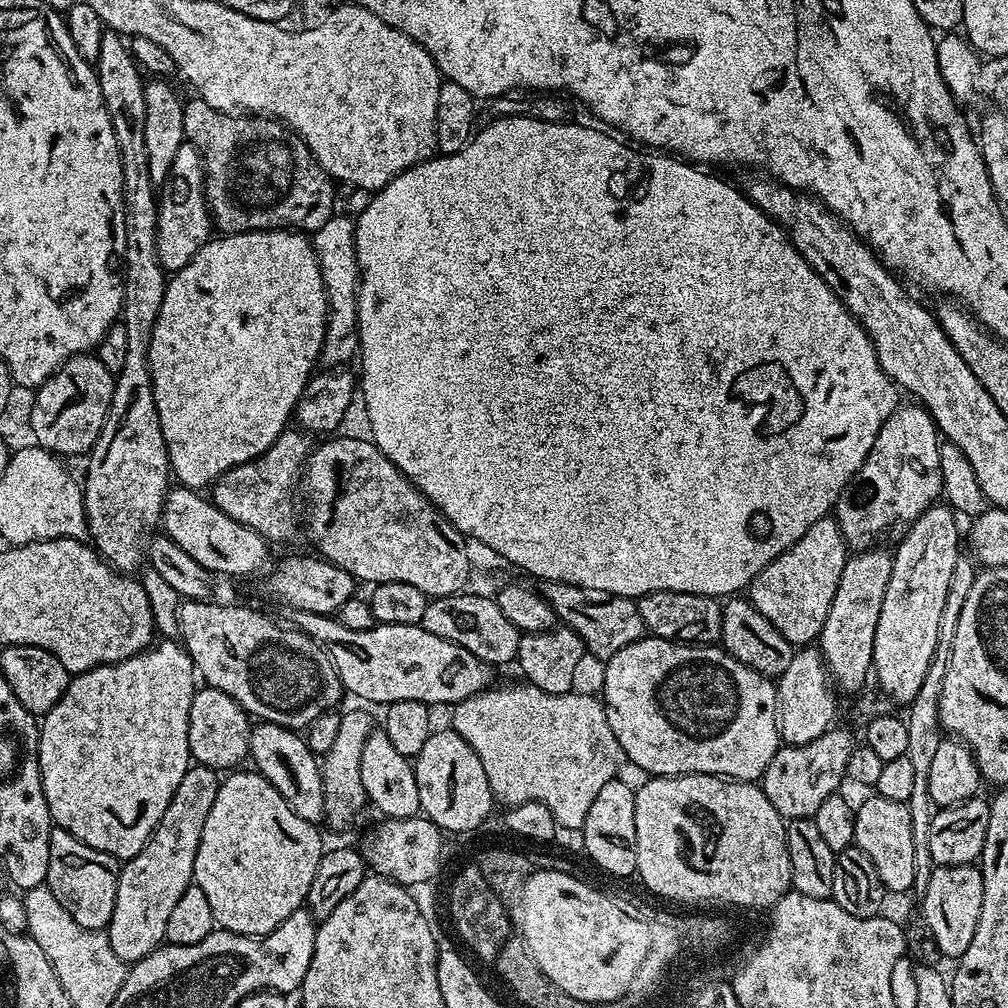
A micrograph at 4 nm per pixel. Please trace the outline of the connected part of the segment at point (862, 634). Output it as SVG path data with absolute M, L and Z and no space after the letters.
M866 548L853 553L839 575L838 588L831 599L823 630L818 637L818 650L828 665L829 673L837 687L859 691L866 676L870 674L873 656L874 634L878 614L890 578L892 559L889 553L875 548Z

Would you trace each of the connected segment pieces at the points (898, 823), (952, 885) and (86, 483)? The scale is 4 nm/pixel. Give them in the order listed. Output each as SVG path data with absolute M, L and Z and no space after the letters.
M872 794L858 805L855 813L855 847L861 848L866 858L874 862L874 870L878 870L878 878L887 891L909 891L915 880L915 846L907 804Z
M946 864L933 867L929 884L922 893L924 920L930 940L944 956L959 958L970 946L974 929L978 926L978 914L982 914L982 874L976 864Z
M139 347L130 349L122 370L115 377L108 417L87 460L88 477L82 480L87 535L96 551L117 572L135 573L135 568L141 567L140 559L143 561L146 556L148 531L161 523L170 487L168 451L158 422L152 373Z

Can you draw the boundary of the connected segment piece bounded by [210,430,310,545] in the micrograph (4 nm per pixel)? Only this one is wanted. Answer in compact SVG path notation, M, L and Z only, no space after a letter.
M286 430L262 455L223 472L210 488L210 499L222 514L254 529L273 545L284 544L296 536L296 504L292 501L292 491L299 480L301 483L302 469L310 455L309 437L303 431L292 431Z

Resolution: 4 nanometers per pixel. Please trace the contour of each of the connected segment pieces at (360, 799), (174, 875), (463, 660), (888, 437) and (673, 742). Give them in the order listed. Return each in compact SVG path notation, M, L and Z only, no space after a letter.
M356 708L353 712L344 712L340 717L338 738L334 738L334 746L322 758L325 808L327 823L336 828L344 828L356 816L356 811L366 804L364 787L362 786L362 746L372 733L374 721L368 712Z
M203 766L189 767L182 782L178 782L178 790L174 790L174 798L170 798L170 806L166 806L166 814L162 814L158 826L152 831L148 845L134 859L127 861L121 867L118 890L114 898L114 914L110 918L106 931L114 954L118 954L118 958L122 958L125 965L135 964L137 960L149 956L155 948L165 943L164 935L166 922L170 918L170 910L174 910L178 898L182 898L182 894L193 883L194 858L198 854L202 826L206 822L206 814L210 814L210 806L214 806L214 798L220 789L220 781L221 777L217 769Z
M288 608L286 614L295 627L324 649L331 667L340 677L343 691L353 692L360 700L381 706L407 700L429 706L455 706L493 683L493 665L446 638L438 638L438 634L430 634L430 630L419 624L376 622L370 629L352 630L332 614L323 616L297 608Z
M901 403L888 415L867 458L836 499L834 519L849 545L871 545L871 540L882 535L887 528L911 524L921 512L941 499L939 446L942 437L927 408L911 403Z
M645 638L635 640L630 646L619 648L612 656L608 657L604 668L604 696L602 703L604 713L608 719L610 730L614 738L620 743L620 751L628 756L641 768L653 776L687 776L693 772L701 772L704 776L722 776L733 780L756 782L761 779L770 766L774 754L782 747L780 739L780 725L776 715L776 684L761 672L755 672L750 666L735 660L730 653L725 652L720 646L697 646L695 644L681 644L674 640L657 640Z

